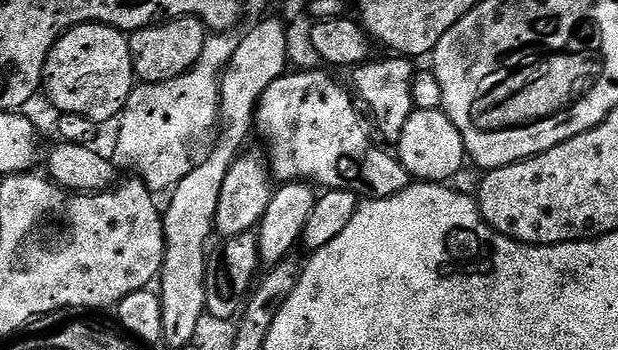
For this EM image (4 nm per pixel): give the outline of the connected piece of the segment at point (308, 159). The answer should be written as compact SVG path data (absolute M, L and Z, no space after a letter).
M314 69L311 73L287 71L264 91L257 108L256 133L270 144L268 168L275 182L304 181L323 190L348 191L355 193L360 199L371 201L396 195L412 184L410 172L402 166L397 156L393 152L385 153L381 149L383 146L374 145L375 138L366 134L366 129L358 118L359 106L351 90L347 89L337 85L328 74Z

